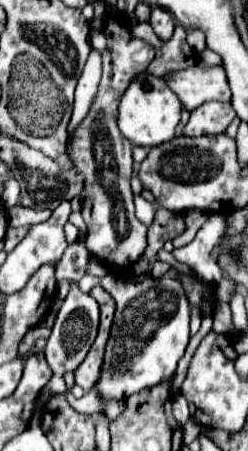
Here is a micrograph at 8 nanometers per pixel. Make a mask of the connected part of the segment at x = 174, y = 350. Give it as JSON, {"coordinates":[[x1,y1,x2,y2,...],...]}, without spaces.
{"coordinates":[[107,273,105,279,86,274,76,283,85,293,99,284,117,301,113,331,105,351,105,367,97,383,101,395,107,399,125,399,137,391,155,387,165,379,171,381,177,361,183,357,189,343,191,307,181,281,167,273,161,279,147,277,133,283,119,275]]}

